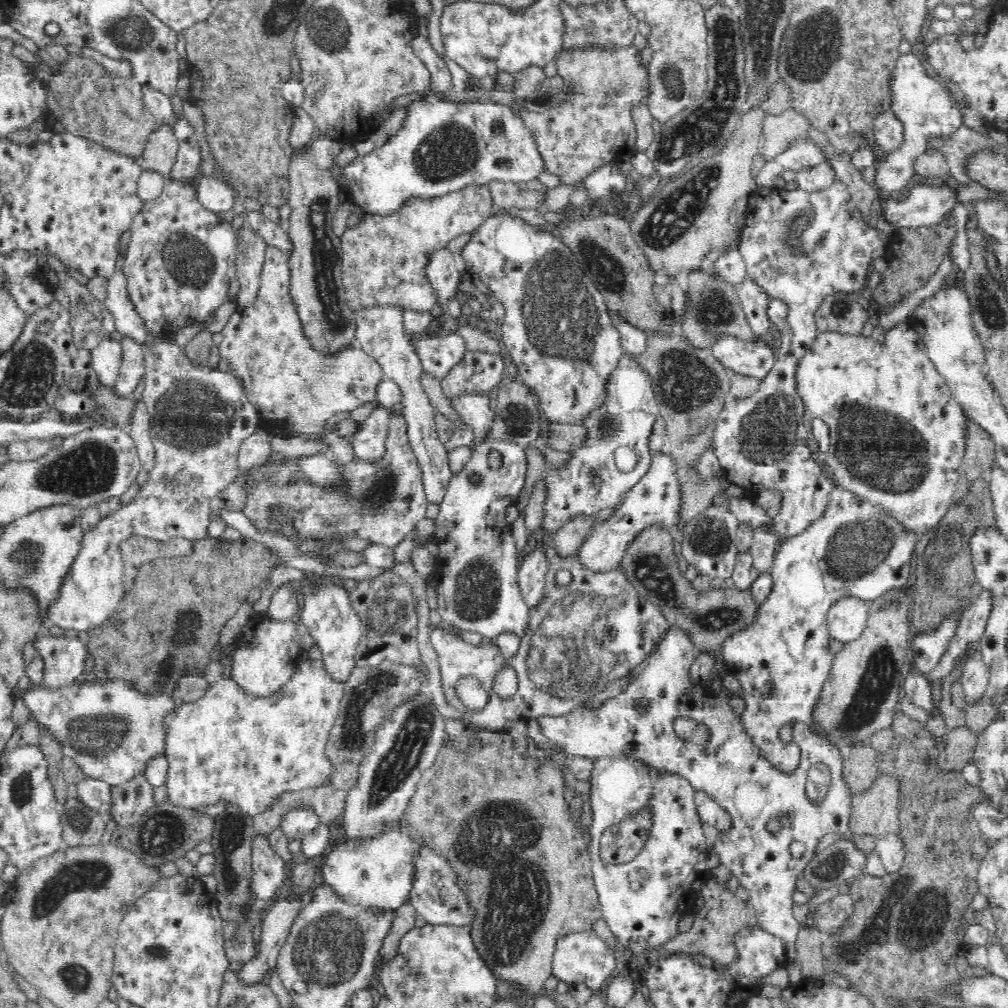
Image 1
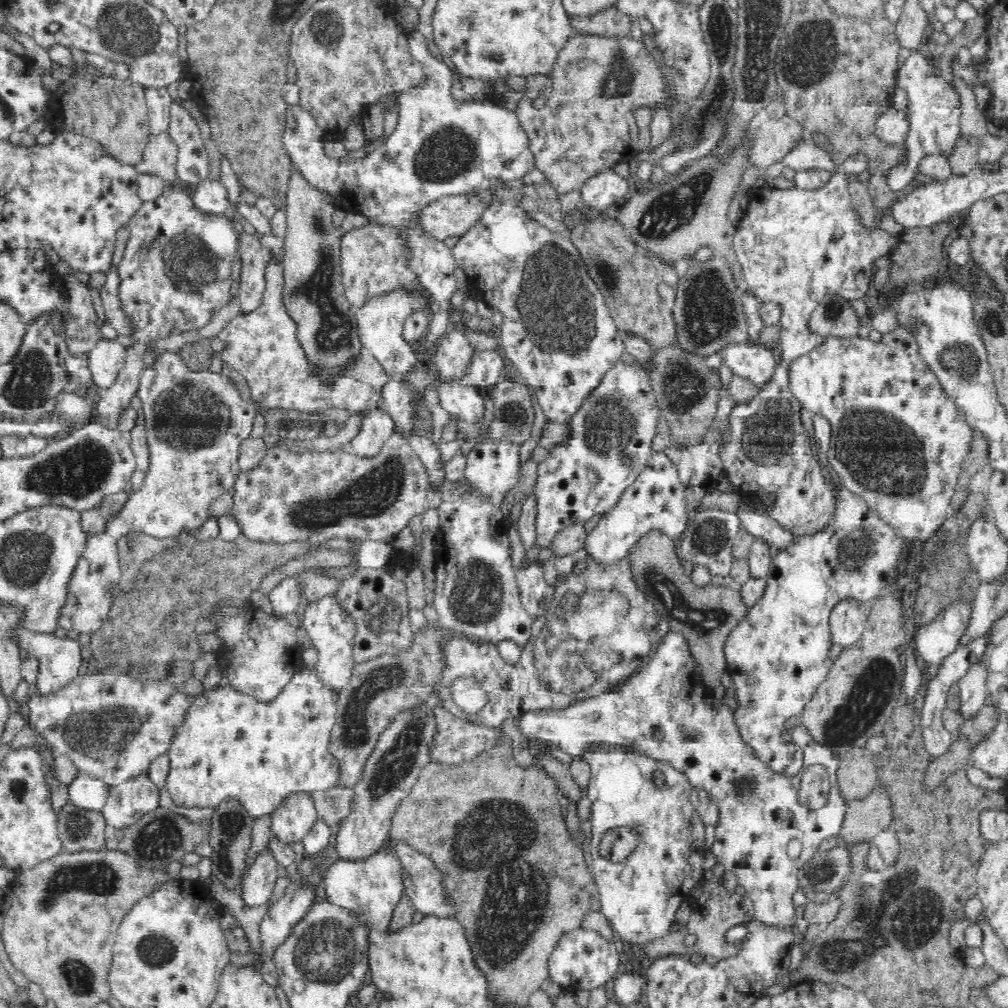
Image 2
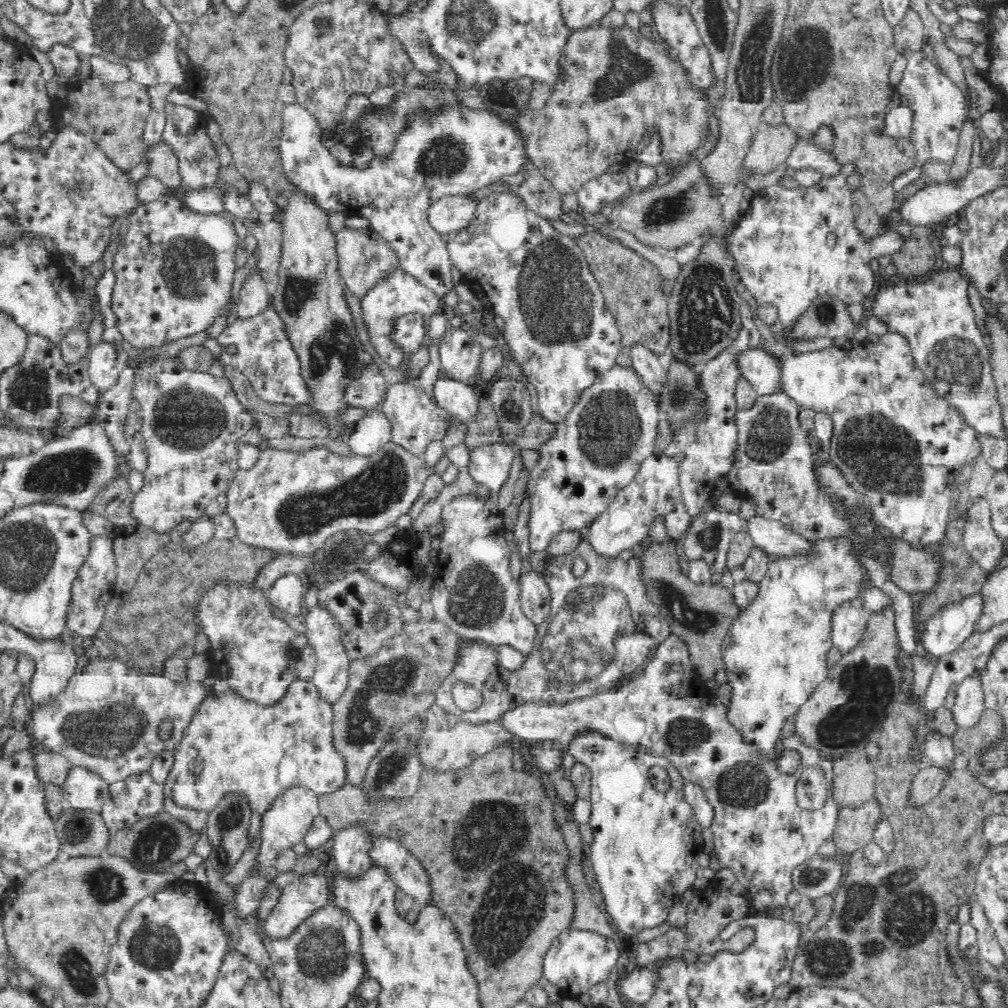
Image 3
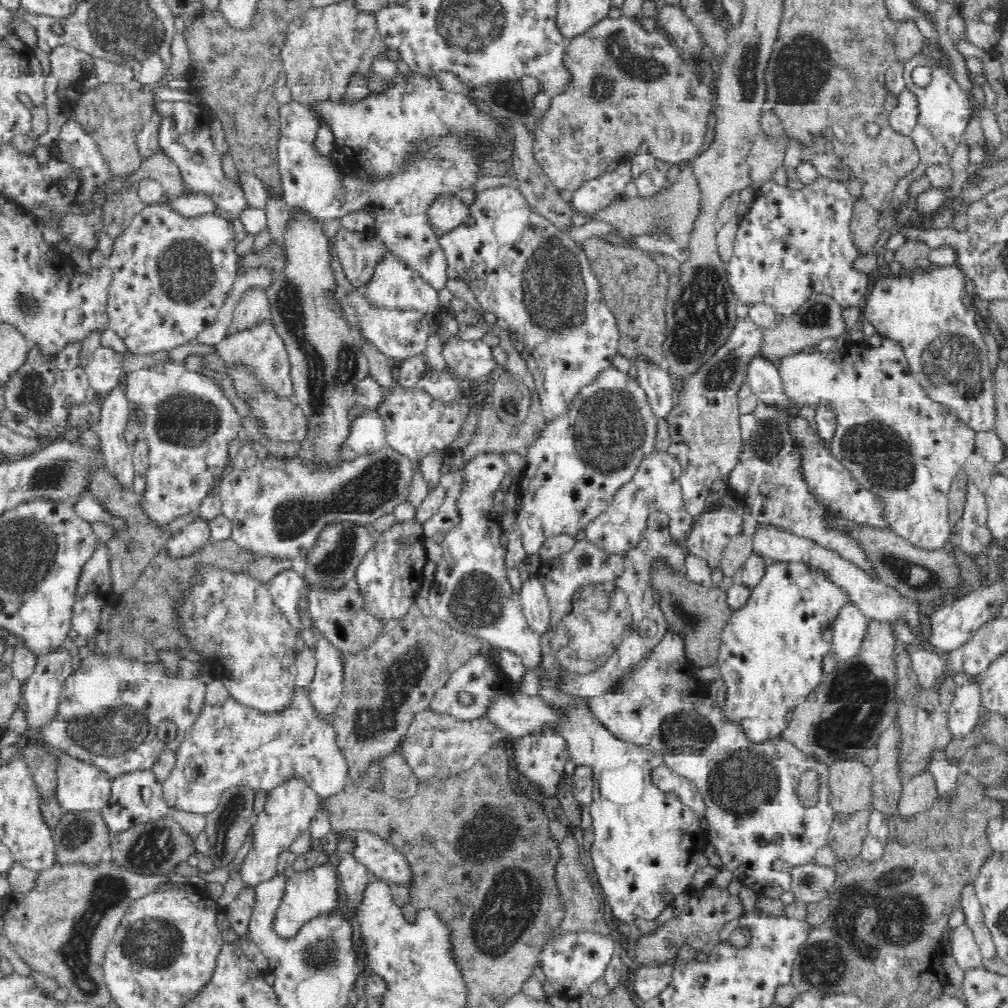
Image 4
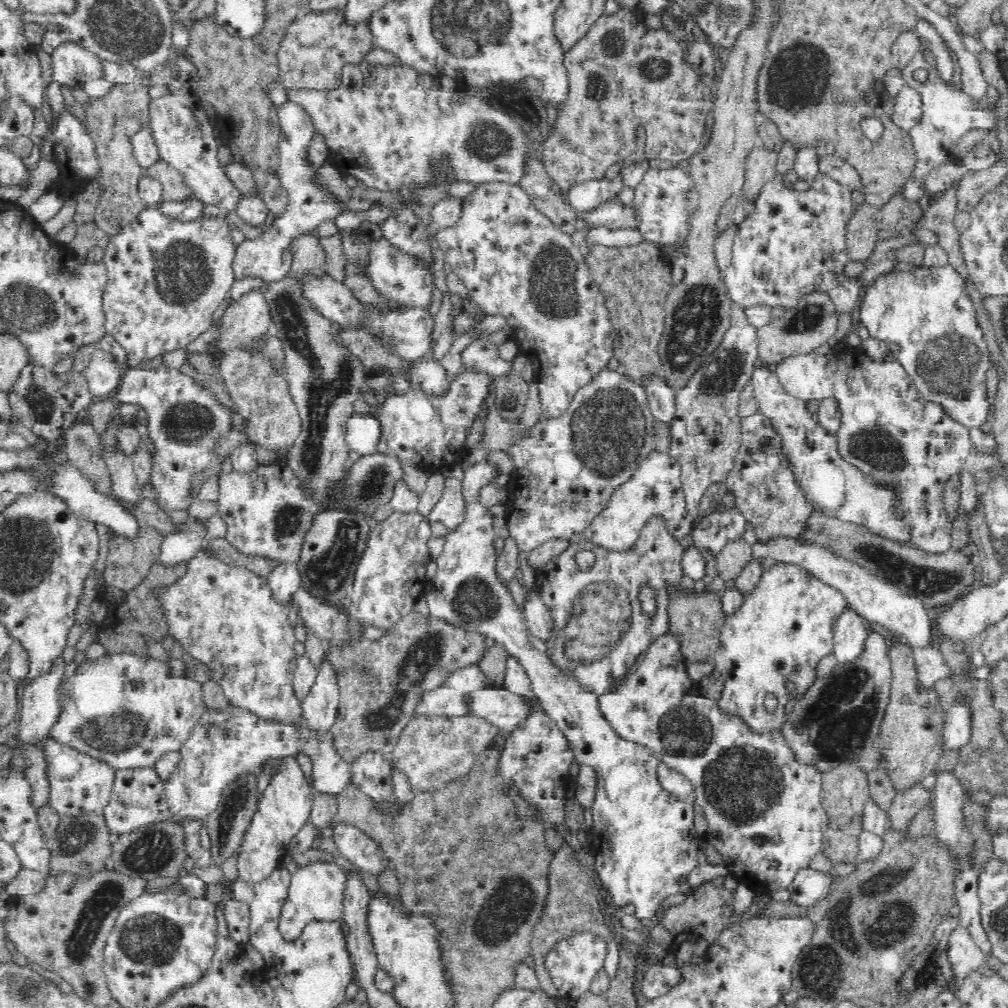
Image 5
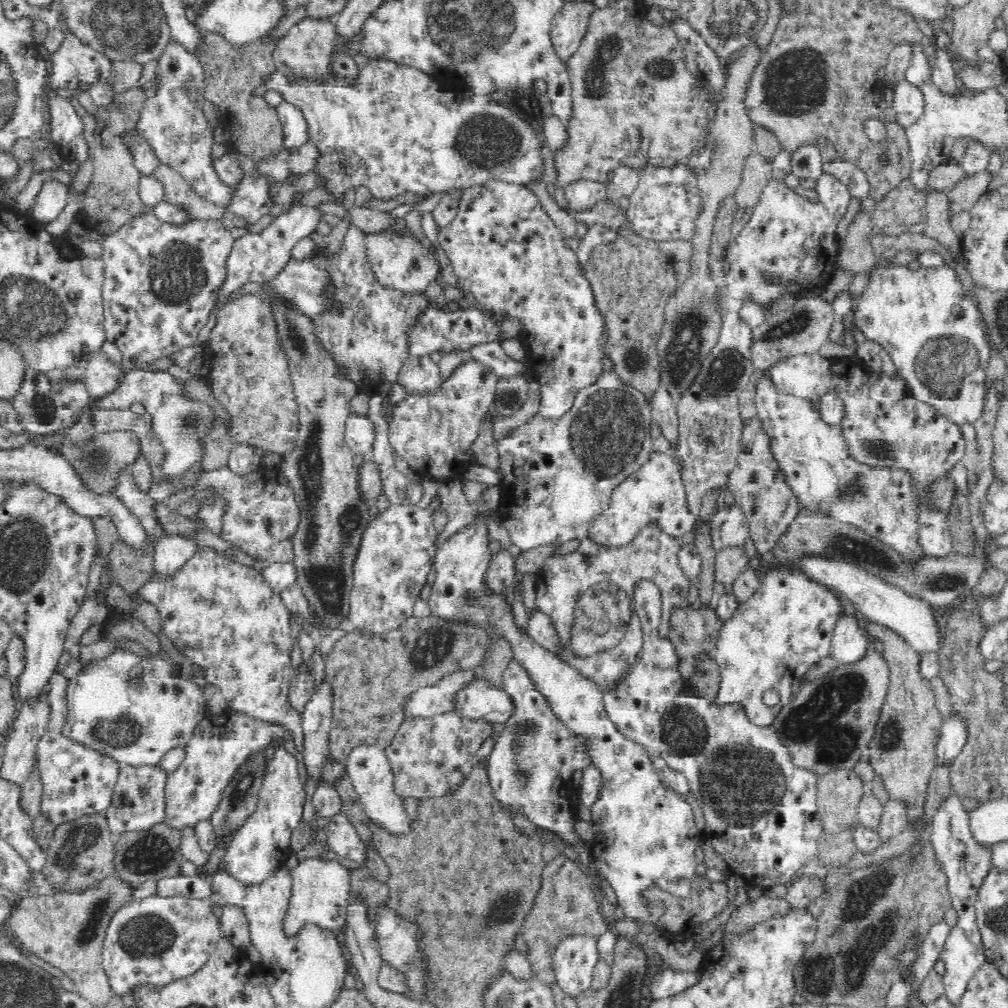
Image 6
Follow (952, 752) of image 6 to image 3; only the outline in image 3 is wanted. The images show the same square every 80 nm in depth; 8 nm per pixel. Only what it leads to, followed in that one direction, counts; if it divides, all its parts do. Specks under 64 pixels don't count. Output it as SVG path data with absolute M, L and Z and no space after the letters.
M980 675L964 679L957 685L951 717L956 728L972 728L978 724L985 709Z

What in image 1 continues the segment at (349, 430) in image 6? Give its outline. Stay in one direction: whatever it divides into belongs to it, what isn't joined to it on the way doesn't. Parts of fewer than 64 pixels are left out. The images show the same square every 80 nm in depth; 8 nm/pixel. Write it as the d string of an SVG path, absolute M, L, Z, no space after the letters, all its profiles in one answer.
M374 405L370 416L361 422L360 430L350 438L354 456L364 461L377 461L385 451L390 428L390 411Z

